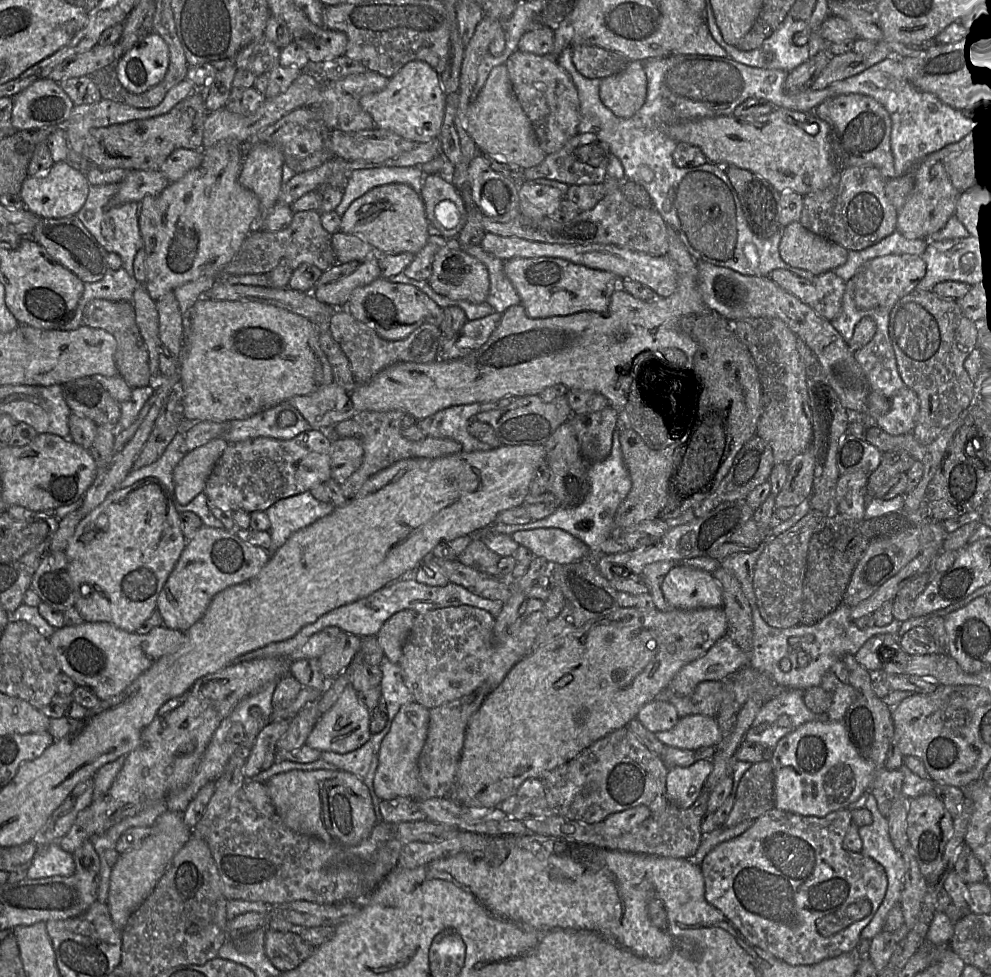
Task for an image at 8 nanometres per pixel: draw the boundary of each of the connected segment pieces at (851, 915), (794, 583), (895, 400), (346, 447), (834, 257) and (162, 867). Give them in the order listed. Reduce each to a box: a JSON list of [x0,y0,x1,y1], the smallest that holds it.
[[816,900,871,936],[753,510,825,629],[876,386,918,435],[330,438,364,485],[779,221,848,275],[107,811,193,931]]

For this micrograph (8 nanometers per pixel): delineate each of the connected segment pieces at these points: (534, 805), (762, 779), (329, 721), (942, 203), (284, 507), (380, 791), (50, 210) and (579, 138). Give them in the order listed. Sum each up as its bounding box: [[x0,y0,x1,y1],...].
[[500,778,554,820],[722,761,775,828],[306,685,371,753],[897,160,960,239],[266,491,335,553],[373,702,429,800],[19,161,88,218],[524,133,612,185]]

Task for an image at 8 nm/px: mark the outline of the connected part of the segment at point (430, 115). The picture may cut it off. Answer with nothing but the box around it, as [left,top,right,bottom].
[360,61,447,143]

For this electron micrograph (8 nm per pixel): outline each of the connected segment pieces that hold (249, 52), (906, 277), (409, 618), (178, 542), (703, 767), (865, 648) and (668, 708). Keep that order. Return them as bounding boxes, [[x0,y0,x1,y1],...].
[[234,35,281,76],[852,255,926,310],[376,609,416,664],[65,479,187,632],[666,760,712,808],[854,634,900,673],[636,699,680,734]]

